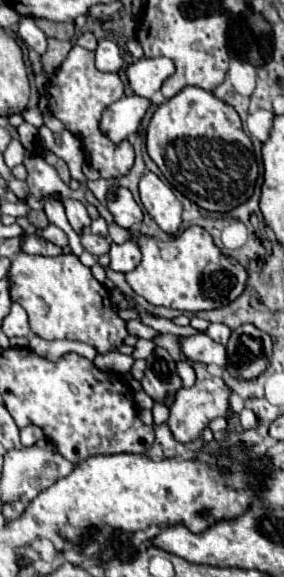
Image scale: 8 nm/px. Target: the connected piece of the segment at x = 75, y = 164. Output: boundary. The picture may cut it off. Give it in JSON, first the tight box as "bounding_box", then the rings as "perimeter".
{"bounding_box":[40,127,86,183],"perimeter":[[[46,127],[40,129],[40,137],[44,139],[44,147],[56,153],[68,165],[70,177],[84,183],[86,177],[82,173],[82,163],[84,163],[84,147],[82,147],[82,143],[72,133],[64,131],[62,133],[62,145],[55,145],[54,135]]]}

